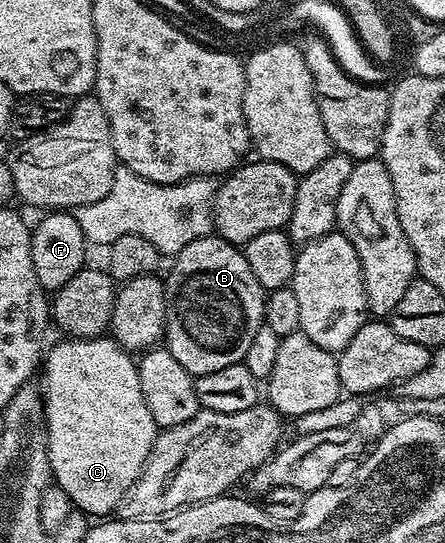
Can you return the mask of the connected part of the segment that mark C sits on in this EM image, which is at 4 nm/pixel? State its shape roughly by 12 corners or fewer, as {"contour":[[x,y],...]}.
{"contour":[[116,340],[44,353],[49,471],[105,518],[159,429]]}

